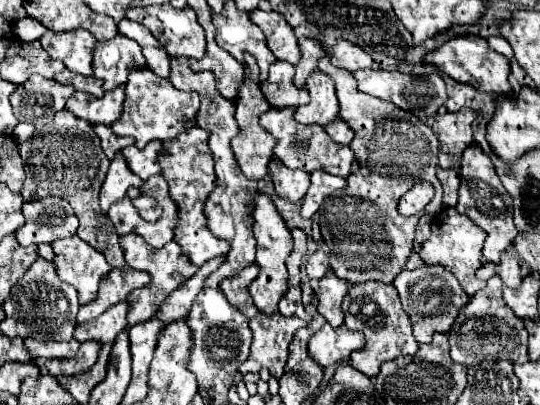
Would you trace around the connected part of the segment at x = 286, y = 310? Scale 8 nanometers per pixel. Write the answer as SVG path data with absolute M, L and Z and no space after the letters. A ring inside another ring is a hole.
M281 300L279 302L279 312L283 314L283 316L297 316L297 318L303 318L305 322L311 322L311 316L303 310L303 306L301 306L301 300Z

